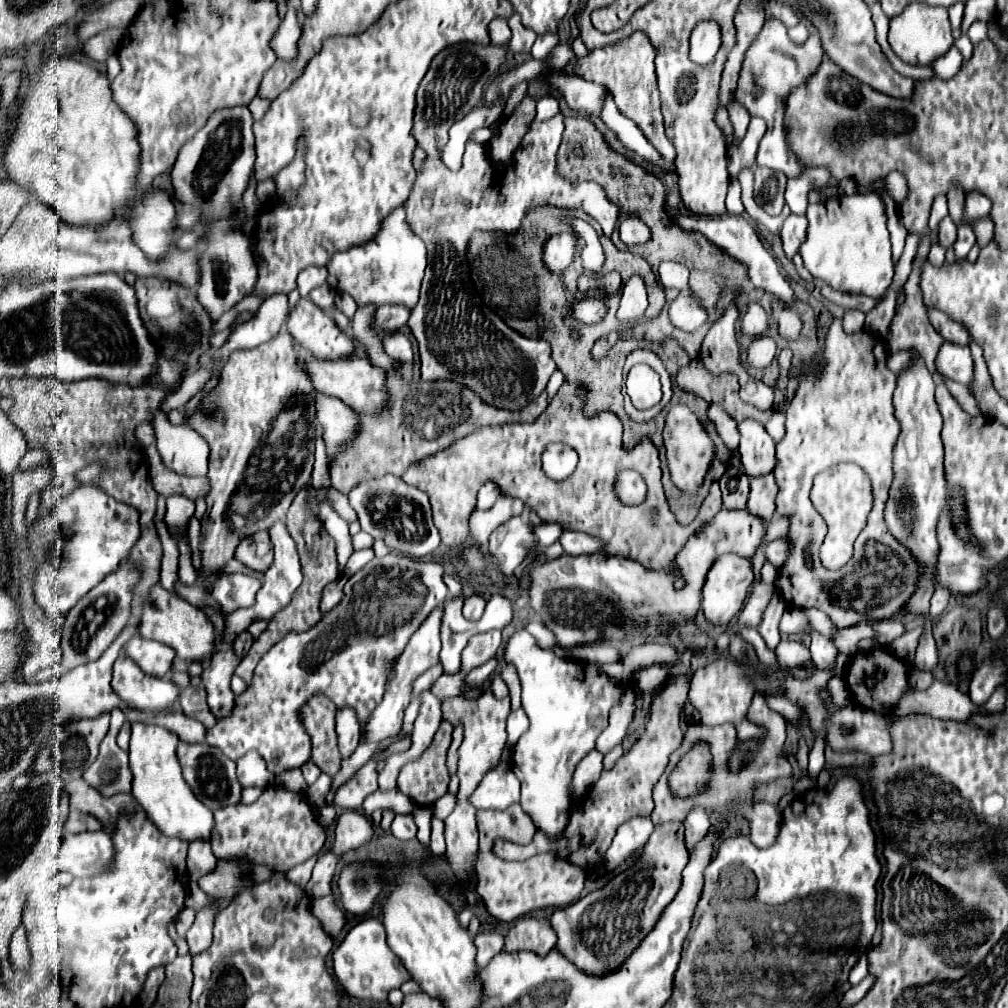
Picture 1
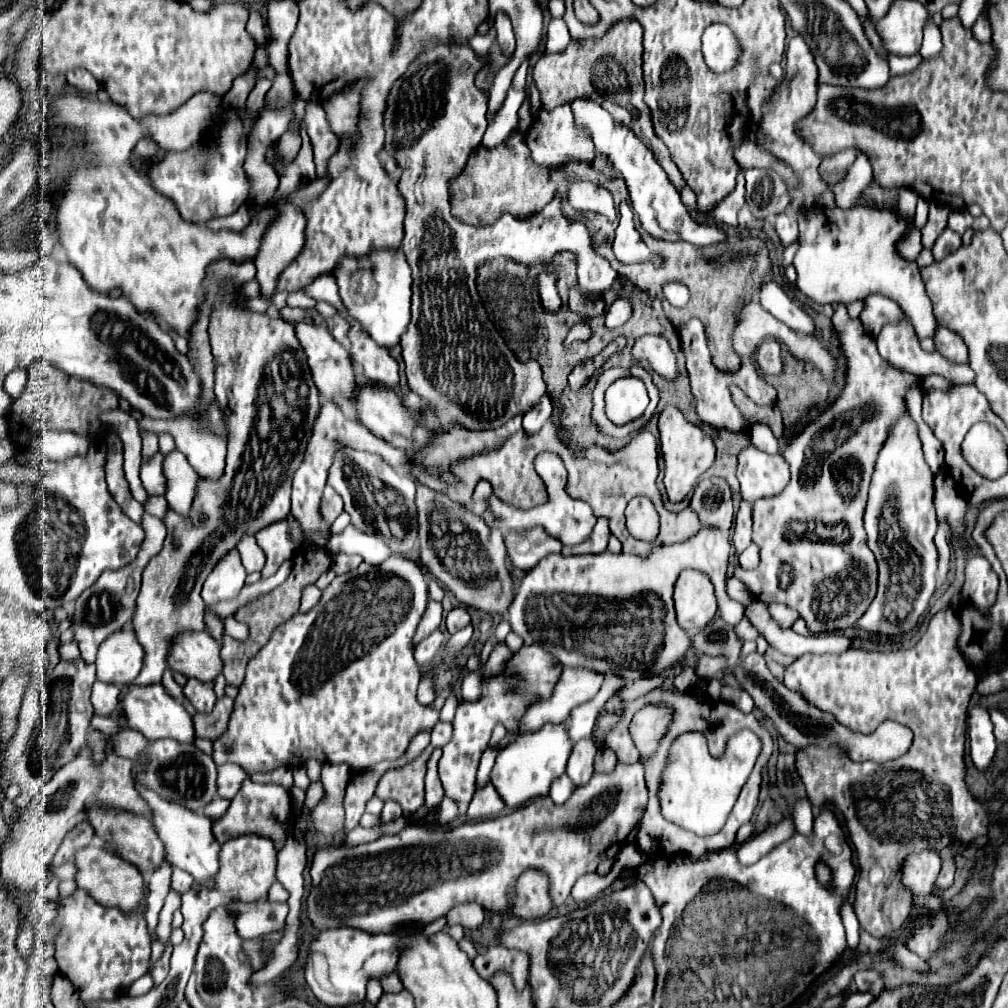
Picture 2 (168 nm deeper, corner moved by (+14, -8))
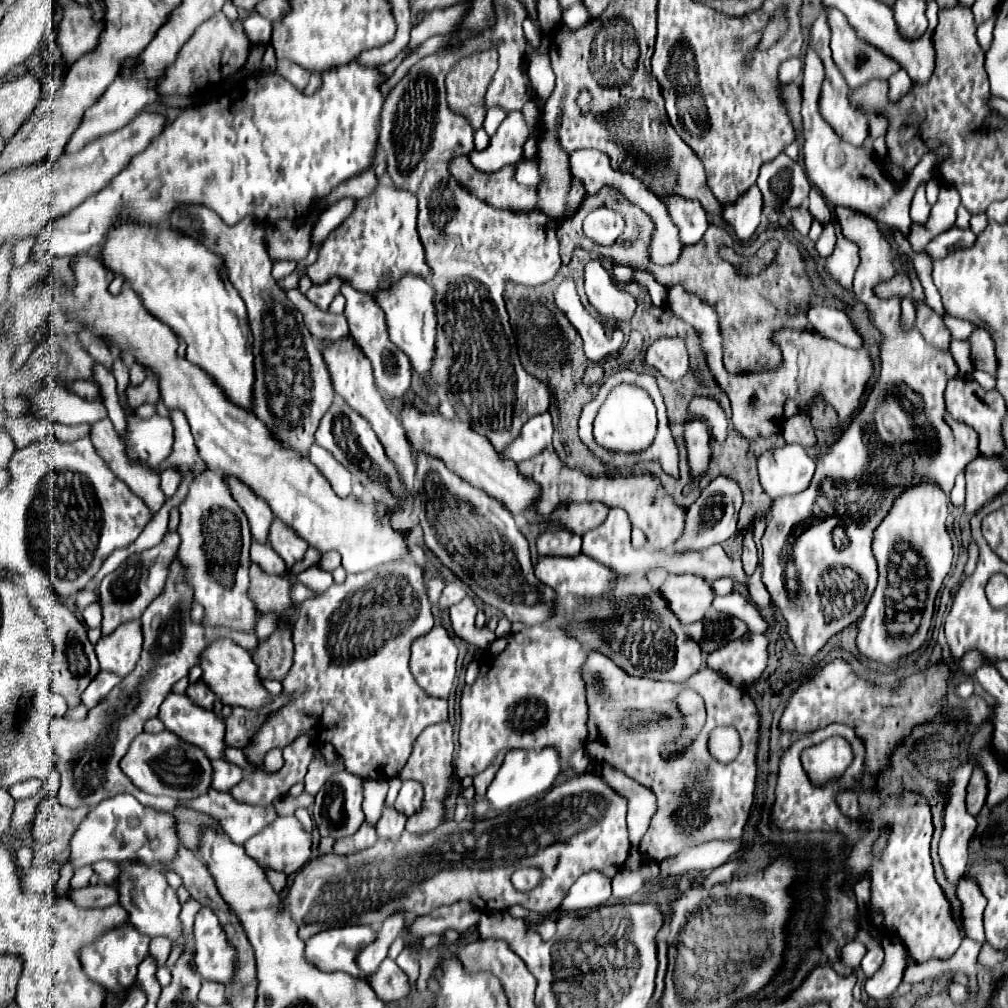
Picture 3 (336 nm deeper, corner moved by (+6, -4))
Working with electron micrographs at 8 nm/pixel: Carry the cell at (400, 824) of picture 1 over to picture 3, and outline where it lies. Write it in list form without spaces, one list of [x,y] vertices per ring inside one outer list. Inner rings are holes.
[[[411,779],[405,781],[397,795],[395,809],[409,817],[421,809],[421,803],[423,803],[423,785],[419,785],[419,781],[411,781]]]

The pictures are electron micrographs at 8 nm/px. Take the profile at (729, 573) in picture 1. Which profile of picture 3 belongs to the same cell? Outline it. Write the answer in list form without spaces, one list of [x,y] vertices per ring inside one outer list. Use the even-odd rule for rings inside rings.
[[[669,575],[657,591],[681,625],[699,621],[713,601],[711,583],[695,575]]]

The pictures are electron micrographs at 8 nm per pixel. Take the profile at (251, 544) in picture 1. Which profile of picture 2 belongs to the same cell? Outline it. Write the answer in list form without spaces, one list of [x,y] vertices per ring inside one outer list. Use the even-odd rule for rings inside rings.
[[[247,535],[243,537],[239,543],[237,543],[237,551],[241,555],[241,561],[243,561],[243,567],[247,569],[247,573],[253,573],[253,571],[261,571],[263,565],[265,565],[265,555],[263,551],[259,549],[259,545],[255,543],[255,537],[253,535]]]

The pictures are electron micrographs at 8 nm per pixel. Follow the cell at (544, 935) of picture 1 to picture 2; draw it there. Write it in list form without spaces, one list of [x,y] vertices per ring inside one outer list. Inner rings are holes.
[[[493,945],[485,953],[477,955],[473,965],[475,971],[485,979],[489,979],[497,969],[509,971],[517,989],[523,989],[529,977],[529,955],[525,951],[507,949],[503,945]]]

